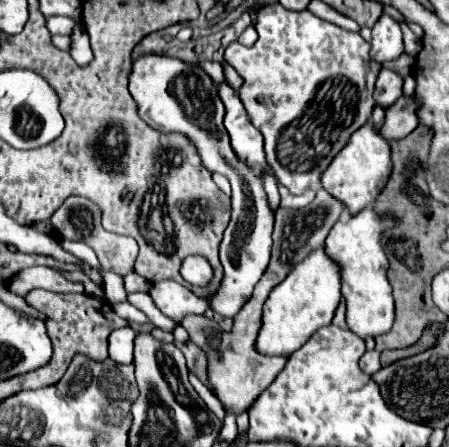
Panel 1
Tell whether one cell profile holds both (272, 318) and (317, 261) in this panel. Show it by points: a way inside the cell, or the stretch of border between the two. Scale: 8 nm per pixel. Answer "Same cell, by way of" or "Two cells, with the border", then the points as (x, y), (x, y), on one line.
Same cell, by way of (277, 308), (290, 297)

